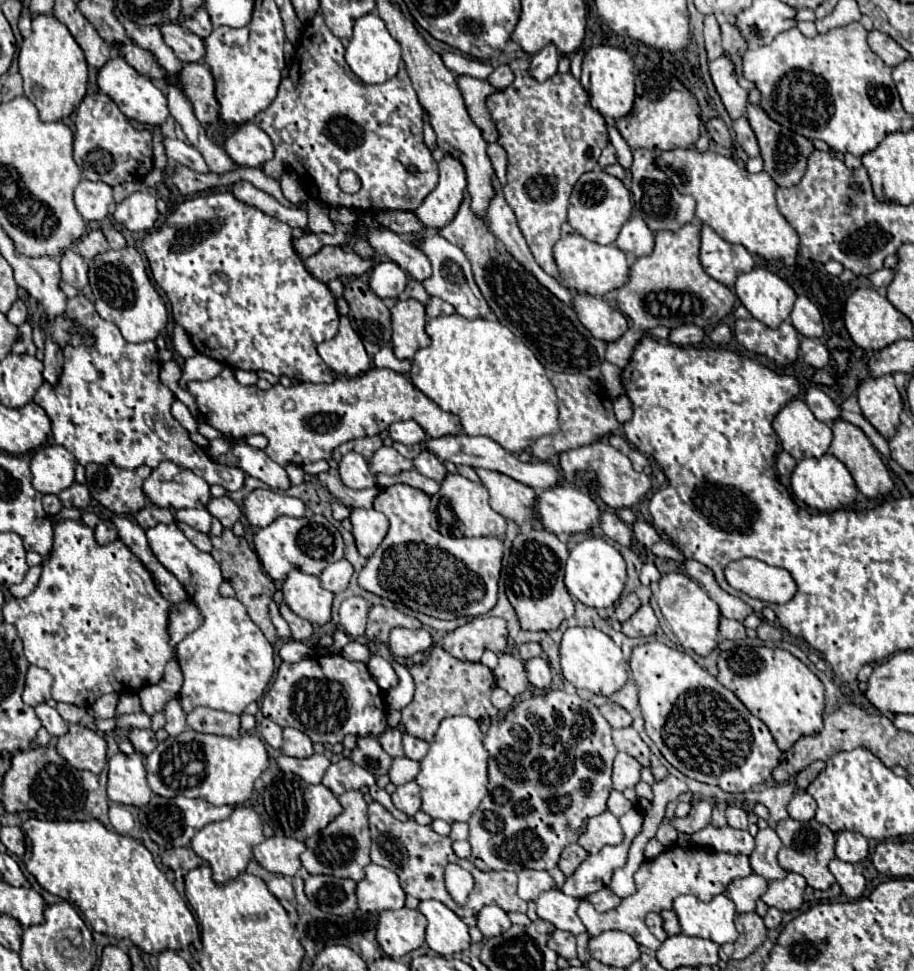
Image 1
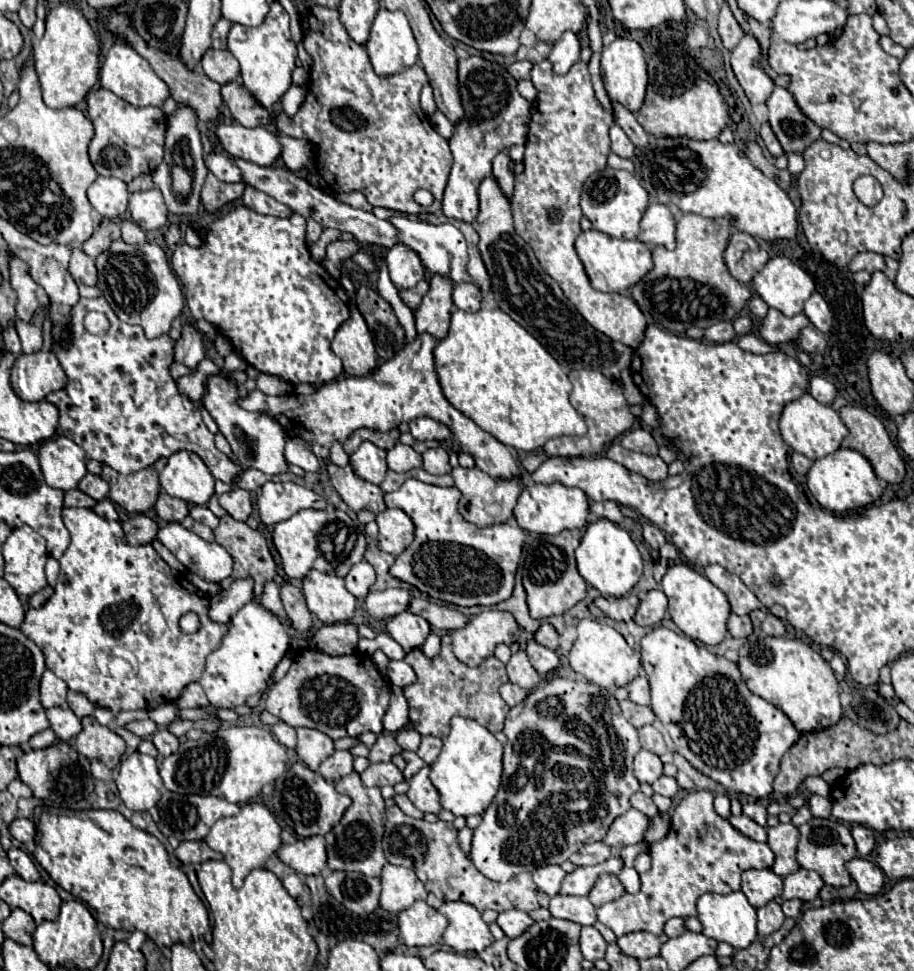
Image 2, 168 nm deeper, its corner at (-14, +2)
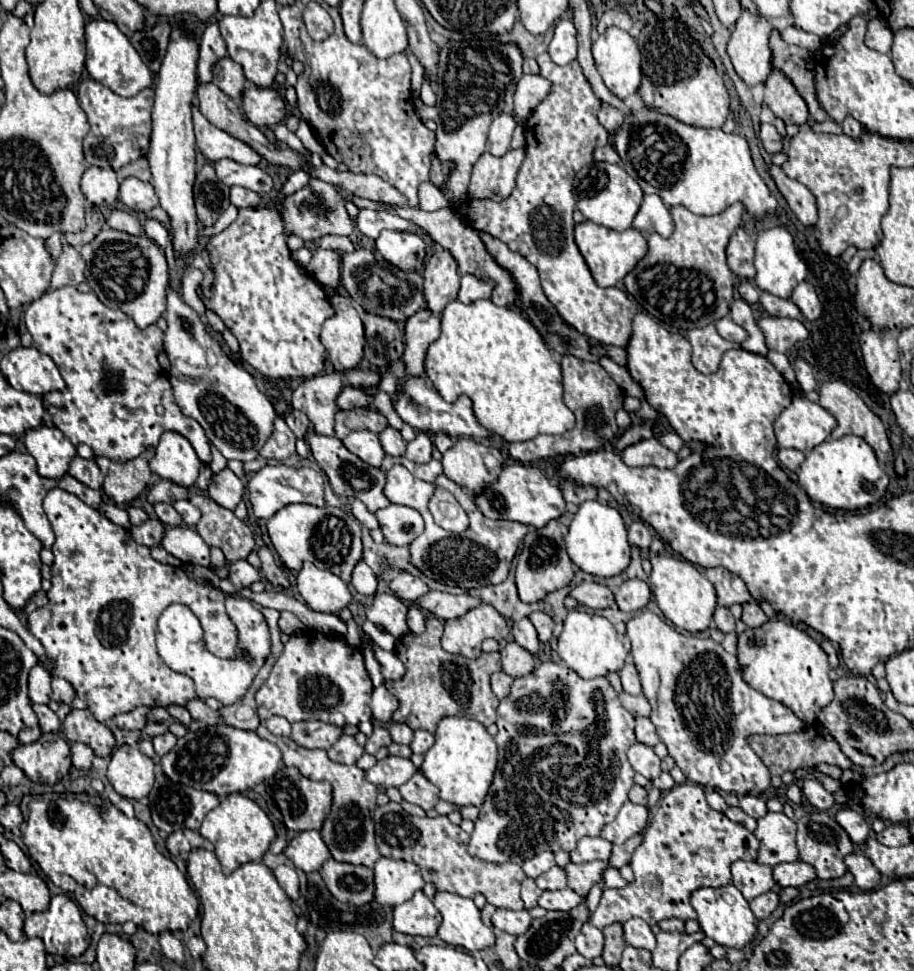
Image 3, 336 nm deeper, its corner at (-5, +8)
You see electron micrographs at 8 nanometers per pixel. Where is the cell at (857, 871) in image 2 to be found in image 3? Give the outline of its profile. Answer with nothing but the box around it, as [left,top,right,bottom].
[844,852,880,890]

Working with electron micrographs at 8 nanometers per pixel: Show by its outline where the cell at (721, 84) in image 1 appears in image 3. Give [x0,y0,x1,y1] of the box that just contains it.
[728,10,774,84]

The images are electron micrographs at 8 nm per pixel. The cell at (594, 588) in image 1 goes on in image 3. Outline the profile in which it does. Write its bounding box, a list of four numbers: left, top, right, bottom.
[566,500,630,578]

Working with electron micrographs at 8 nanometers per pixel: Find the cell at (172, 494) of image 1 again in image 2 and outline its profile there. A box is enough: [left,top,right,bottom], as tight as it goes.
[159,452,215,506]

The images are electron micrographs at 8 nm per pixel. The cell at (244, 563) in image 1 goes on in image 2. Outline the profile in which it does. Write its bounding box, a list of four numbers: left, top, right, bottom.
[215,514,277,602]

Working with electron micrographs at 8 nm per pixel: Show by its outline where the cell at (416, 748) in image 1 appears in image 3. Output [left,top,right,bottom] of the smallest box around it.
[410,730,434,754]

